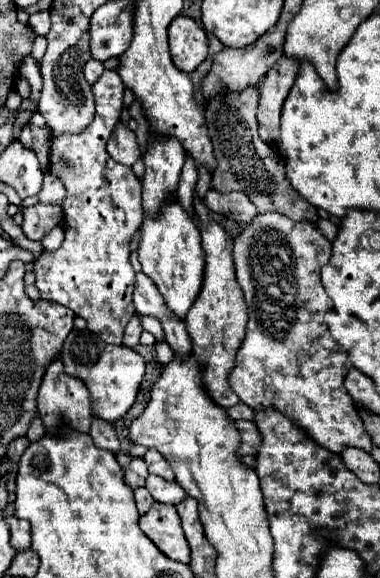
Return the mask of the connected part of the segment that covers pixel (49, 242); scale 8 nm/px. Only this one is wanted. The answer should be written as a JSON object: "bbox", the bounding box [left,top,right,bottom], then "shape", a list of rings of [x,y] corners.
{"bbox":[42,226,64,251],"shape":[[[61,226],[53,228],[42,240],[45,250],[54,251],[58,249],[64,240],[64,229]]]}

